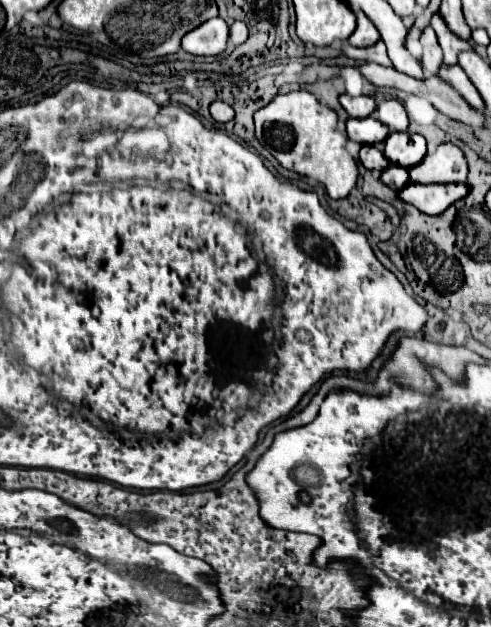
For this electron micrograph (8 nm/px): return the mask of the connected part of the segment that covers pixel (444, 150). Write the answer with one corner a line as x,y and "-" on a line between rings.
444,142
436,148
430,158
424,158
418,166
408,170
410,182
420,184
450,184
466,182
468,164
464,152
452,144

